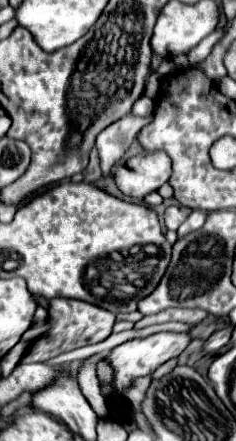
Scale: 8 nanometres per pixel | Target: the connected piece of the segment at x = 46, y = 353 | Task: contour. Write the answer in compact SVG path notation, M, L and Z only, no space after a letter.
M54 298L54 300L50 300L48 318L52 322L50 332L32 342L32 346L28 348L22 362L46 362L46 360L54 358L62 352L82 348L86 344L96 344L96 342L110 336L114 320L116 320L116 316L112 312L106 312L104 308L98 308L96 304L88 304L88 302L76 300L76 298Z

